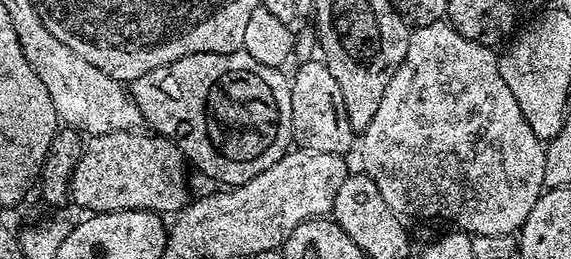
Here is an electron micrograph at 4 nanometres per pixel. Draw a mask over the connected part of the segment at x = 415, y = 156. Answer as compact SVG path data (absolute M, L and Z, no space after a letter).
M442 21L412 28L407 57L391 77L383 101L360 136L359 151L365 162L364 174L370 175L383 193L383 201L402 217L446 219L470 236L483 233L520 232L527 213L545 185L546 144L527 125L523 109L515 102L511 89L499 77L498 52L463 37Z

